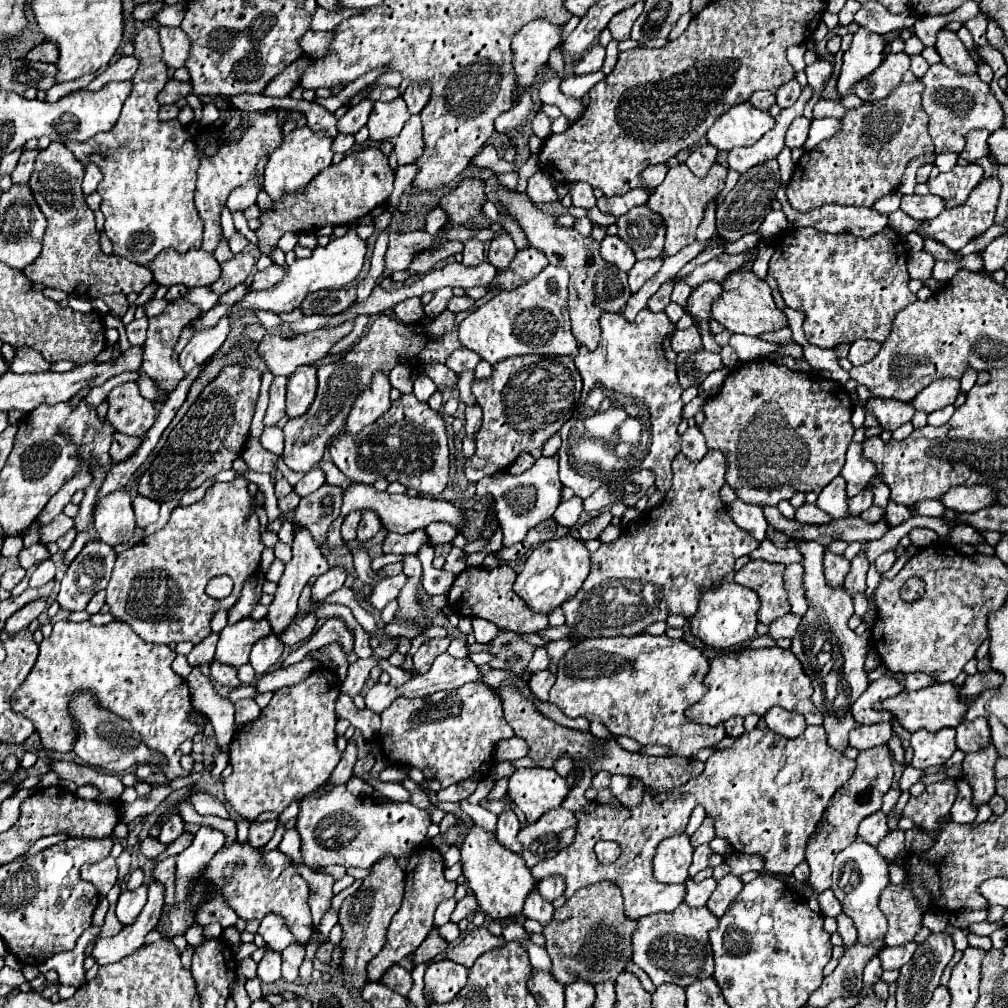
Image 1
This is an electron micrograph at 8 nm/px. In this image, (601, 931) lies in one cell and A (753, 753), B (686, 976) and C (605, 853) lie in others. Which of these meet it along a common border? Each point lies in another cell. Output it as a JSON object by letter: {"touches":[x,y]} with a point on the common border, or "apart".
{"A":{"touches":[617,888]},"B":{"touches":[631,940]},"C":"apart"}

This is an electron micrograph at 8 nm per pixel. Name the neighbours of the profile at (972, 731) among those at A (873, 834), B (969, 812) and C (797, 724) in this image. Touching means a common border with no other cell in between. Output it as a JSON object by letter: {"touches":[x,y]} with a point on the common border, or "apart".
{"A":"apart","B":"apart","C":"apart"}

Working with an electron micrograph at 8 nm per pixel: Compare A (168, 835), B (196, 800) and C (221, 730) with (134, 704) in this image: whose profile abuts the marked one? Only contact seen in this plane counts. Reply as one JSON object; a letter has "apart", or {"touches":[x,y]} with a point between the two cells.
{"A":"apart","B":"apart","C":{"touches":[190,697]}}

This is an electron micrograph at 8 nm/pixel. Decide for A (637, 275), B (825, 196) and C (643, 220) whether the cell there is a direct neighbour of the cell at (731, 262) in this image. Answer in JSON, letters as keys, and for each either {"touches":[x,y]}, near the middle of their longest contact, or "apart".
{"A":"apart","B":"apart","C":"apart"}

